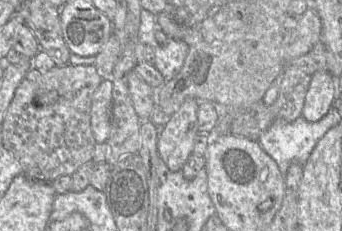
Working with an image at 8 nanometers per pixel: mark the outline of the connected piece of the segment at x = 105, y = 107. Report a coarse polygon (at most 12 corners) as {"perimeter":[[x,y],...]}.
{"perimeter":[[104,79],[92,97],[90,121],[97,143],[111,127],[112,81]]}

